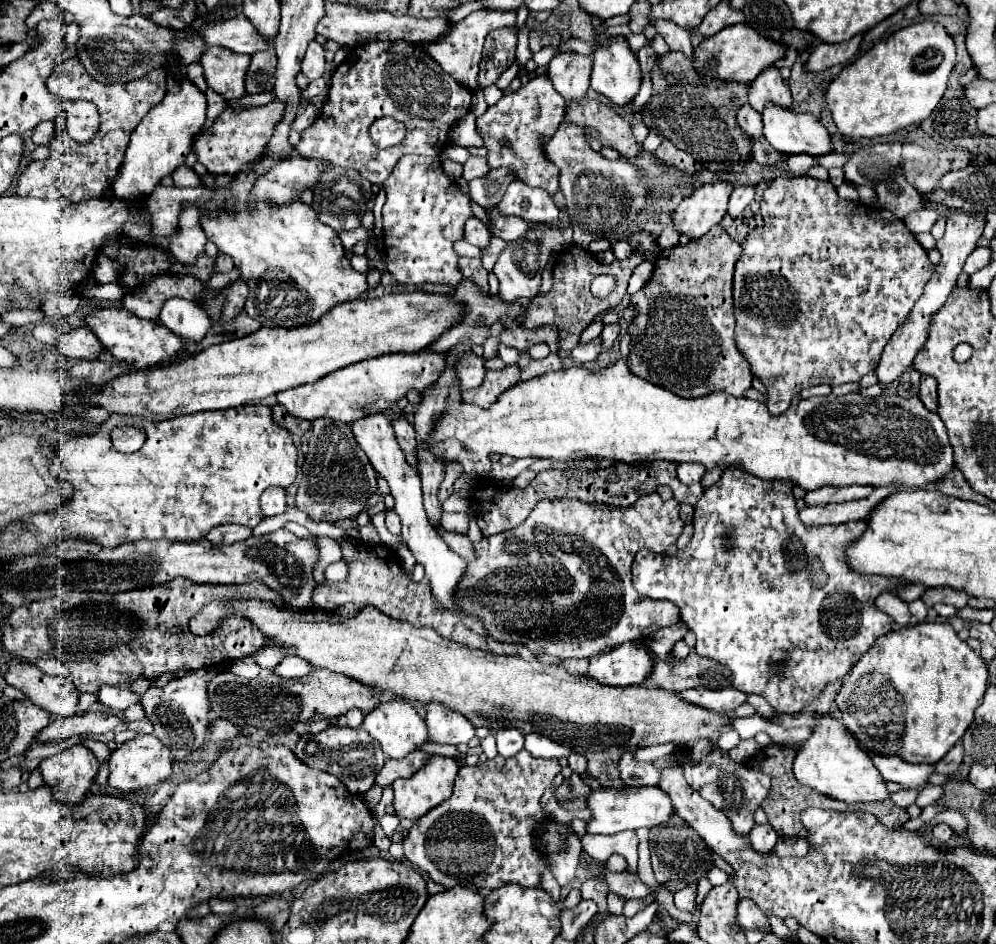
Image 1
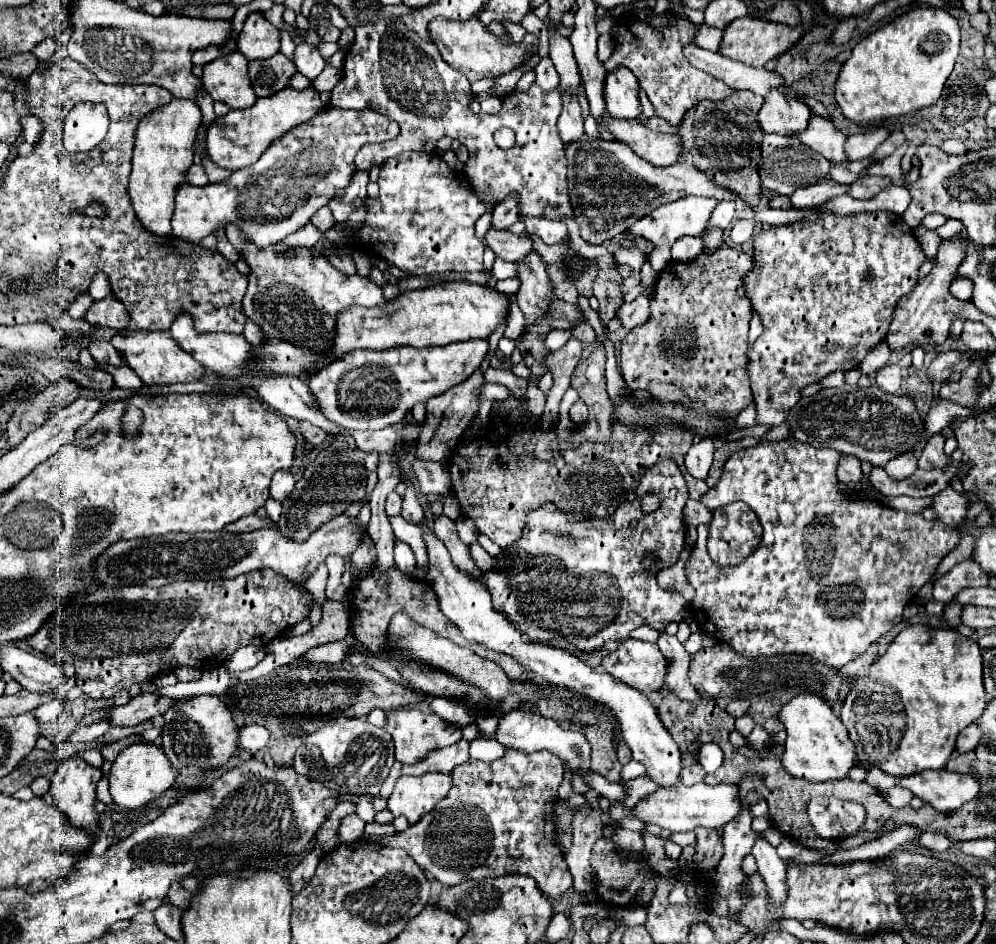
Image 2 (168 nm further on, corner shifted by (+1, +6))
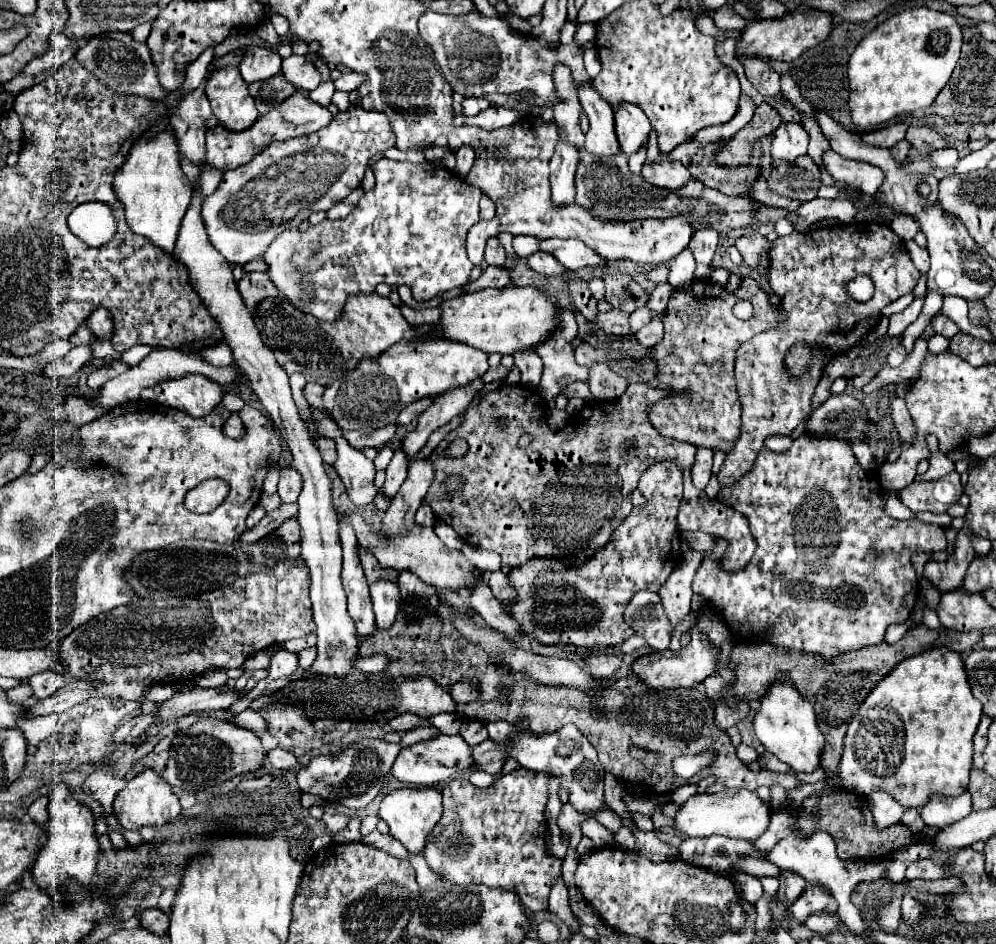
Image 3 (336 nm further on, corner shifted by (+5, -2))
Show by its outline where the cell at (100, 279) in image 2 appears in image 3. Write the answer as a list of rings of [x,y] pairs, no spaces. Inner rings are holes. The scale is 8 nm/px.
[[[98,307],[90,315],[86,325],[98,341],[110,341],[110,337],[112,337],[112,317],[108,315],[108,311],[104,307]]]

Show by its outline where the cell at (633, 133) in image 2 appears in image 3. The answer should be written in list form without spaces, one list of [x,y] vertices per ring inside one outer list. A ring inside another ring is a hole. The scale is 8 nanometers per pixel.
[[[660,153],[656,163],[646,163],[642,169],[642,177],[652,183],[654,187],[662,187],[662,189],[680,189],[684,187],[684,183],[688,183],[690,173],[688,169],[678,163],[678,161],[670,161],[668,155]]]

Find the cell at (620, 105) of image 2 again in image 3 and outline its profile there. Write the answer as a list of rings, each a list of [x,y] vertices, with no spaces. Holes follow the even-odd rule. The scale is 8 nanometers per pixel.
[[[622,103],[616,107],[614,117],[616,117],[616,135],[620,141],[620,149],[626,155],[632,155],[640,147],[648,145],[648,135],[652,127],[644,111],[640,111],[640,107]]]

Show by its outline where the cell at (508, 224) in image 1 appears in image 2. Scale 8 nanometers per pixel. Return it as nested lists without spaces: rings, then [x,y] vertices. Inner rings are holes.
[[[531,217],[524,219],[524,223],[529,233],[542,237],[542,241],[548,243],[548,245],[554,245],[554,243],[560,243],[560,241],[568,239],[566,225],[560,223],[560,221],[552,221],[552,219],[542,217]]]

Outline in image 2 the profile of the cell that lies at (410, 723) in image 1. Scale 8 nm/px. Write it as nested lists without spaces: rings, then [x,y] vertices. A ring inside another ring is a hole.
[[[396,709],[386,715],[384,721],[386,731],[392,735],[392,743],[396,749],[396,761],[400,763],[416,763],[424,759],[430,751],[442,749],[448,745],[454,745],[456,741],[462,739],[462,729],[450,723],[444,723],[438,715],[422,709]]]

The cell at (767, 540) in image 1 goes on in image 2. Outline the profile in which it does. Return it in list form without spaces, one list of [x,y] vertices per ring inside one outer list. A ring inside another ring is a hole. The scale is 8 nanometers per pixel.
[[[784,439],[742,449],[726,461],[720,481],[700,497],[700,503],[710,511],[734,501],[748,503],[764,535],[758,549],[746,557],[746,561],[736,567],[720,569],[706,549],[710,525],[698,525],[696,545],[686,561],[686,579],[696,591],[690,607],[698,619],[700,631],[728,643],[732,651],[744,657],[798,653],[840,669],[902,621],[906,603],[930,581],[940,559],[958,545],[958,533],[952,529],[948,531],[948,527],[938,521],[926,521],[920,513],[910,515],[878,501],[842,495],[836,489],[838,459],[838,451],[814,449],[806,443]]]

